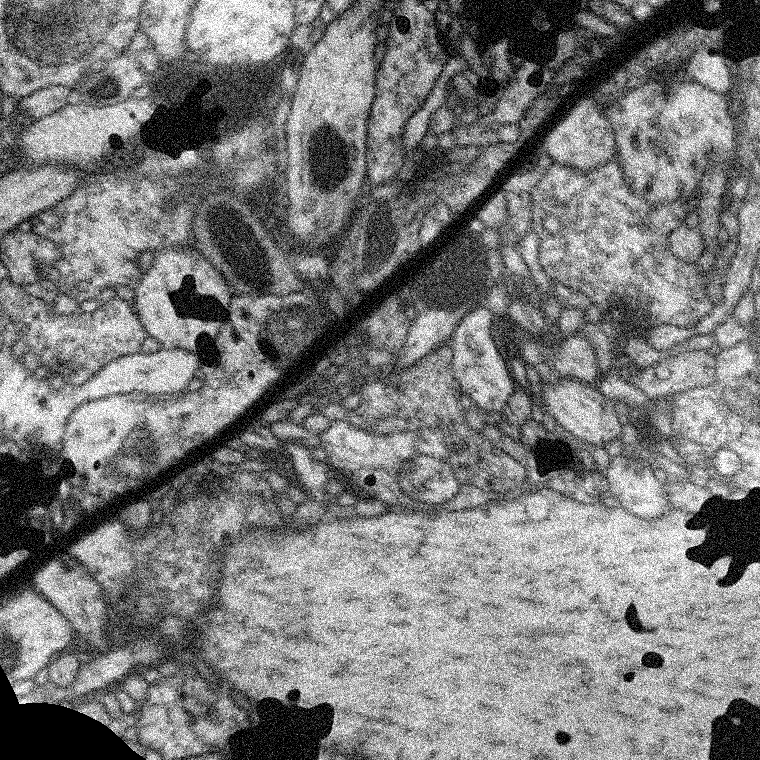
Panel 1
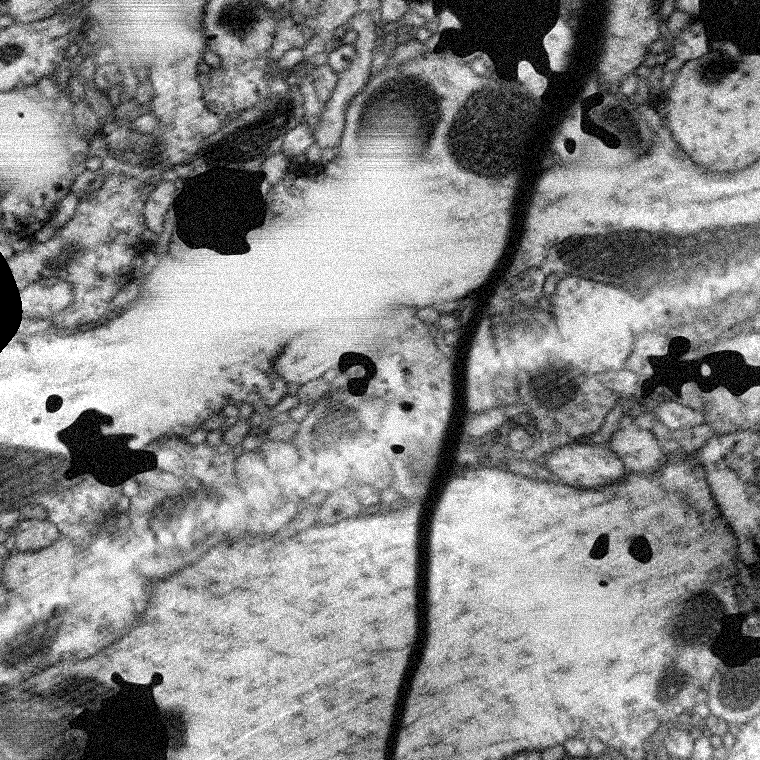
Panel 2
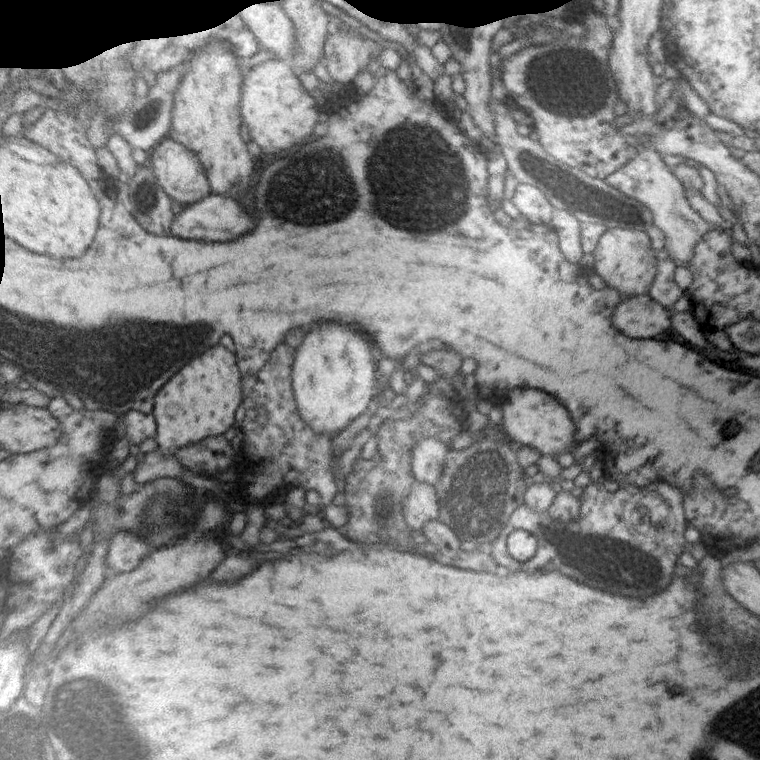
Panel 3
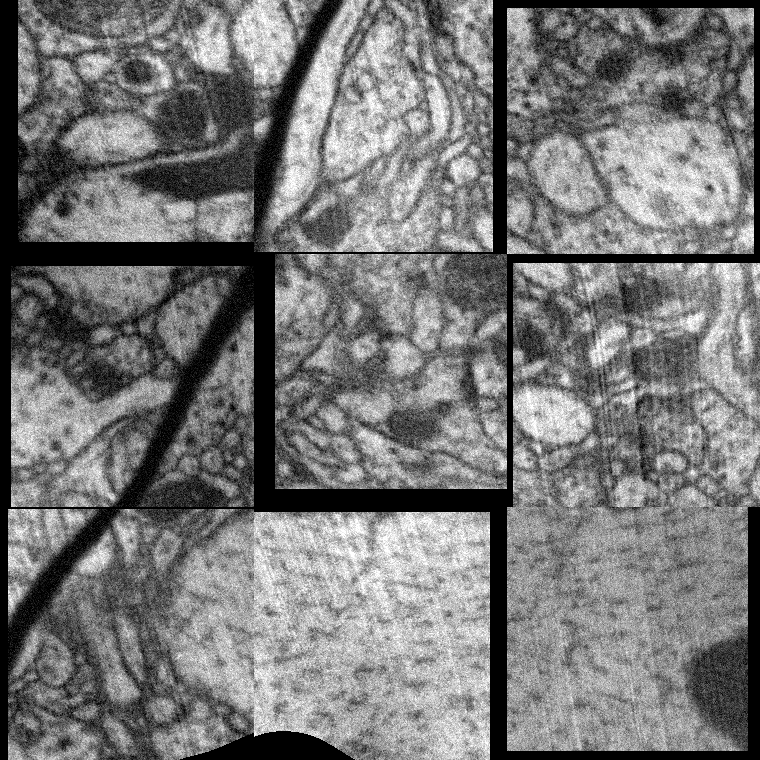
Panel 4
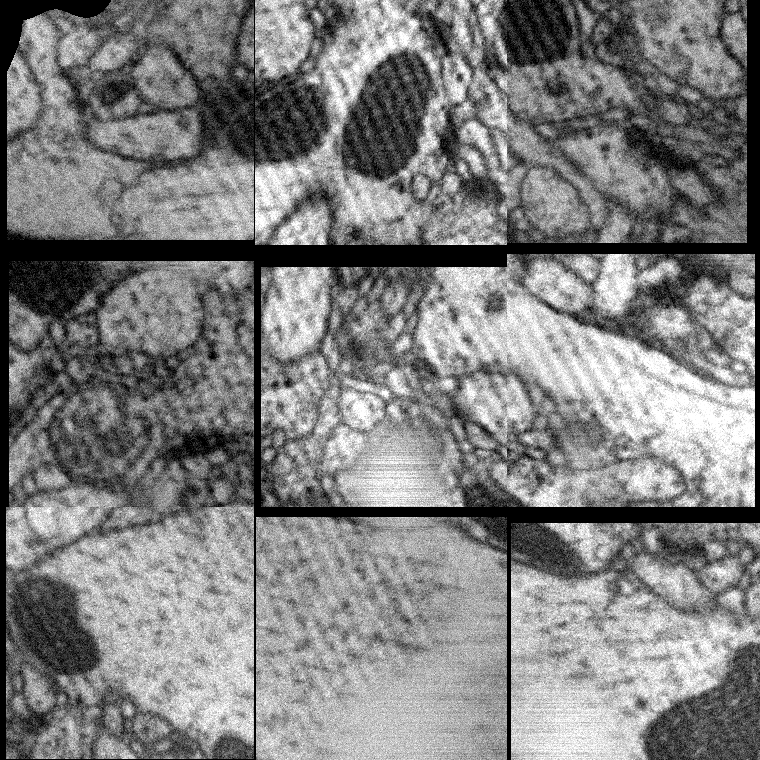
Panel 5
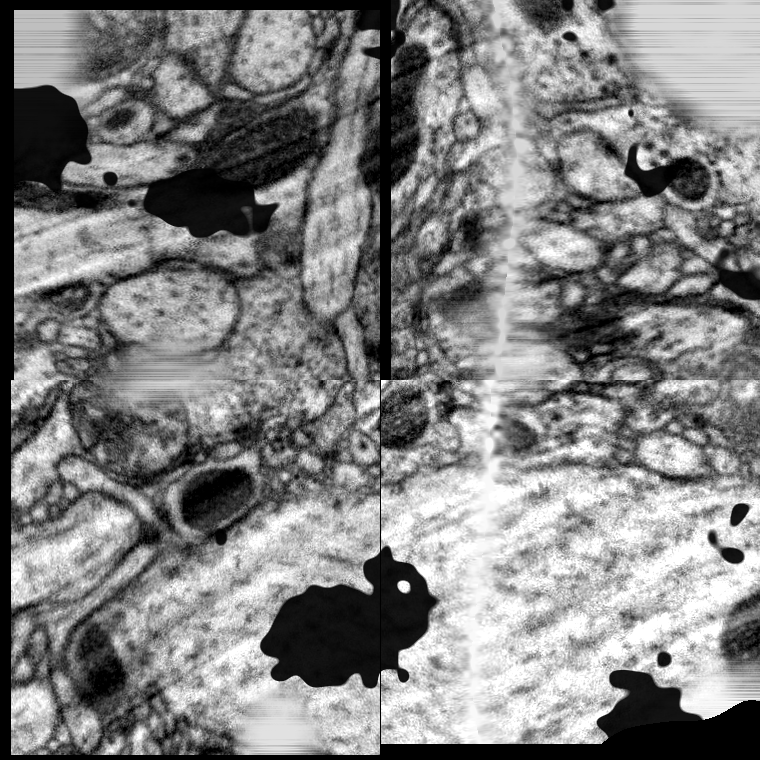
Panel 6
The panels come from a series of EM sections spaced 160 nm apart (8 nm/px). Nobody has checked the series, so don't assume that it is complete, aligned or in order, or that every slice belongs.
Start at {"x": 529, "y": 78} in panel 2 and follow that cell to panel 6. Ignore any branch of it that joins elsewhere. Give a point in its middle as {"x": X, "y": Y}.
{"x": 276, "y": 47}

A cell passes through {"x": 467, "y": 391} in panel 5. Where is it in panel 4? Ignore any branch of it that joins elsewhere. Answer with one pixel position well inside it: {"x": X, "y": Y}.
{"x": 561, "y": 419}

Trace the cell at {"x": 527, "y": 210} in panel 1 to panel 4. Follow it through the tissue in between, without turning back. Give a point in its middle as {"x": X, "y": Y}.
{"x": 513, "y": 209}

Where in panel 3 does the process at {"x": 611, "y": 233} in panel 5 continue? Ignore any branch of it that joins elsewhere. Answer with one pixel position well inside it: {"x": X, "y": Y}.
{"x": 647, "y": 180}

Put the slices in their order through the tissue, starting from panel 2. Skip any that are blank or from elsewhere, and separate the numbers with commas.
2, 3, 5, 6, 4, 1

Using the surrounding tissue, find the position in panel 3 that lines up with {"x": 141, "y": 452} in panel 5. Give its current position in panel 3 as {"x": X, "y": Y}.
{"x": 212, "y": 526}

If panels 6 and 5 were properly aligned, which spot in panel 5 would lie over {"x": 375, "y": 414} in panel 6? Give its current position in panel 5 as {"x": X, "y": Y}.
{"x": 357, "y": 444}

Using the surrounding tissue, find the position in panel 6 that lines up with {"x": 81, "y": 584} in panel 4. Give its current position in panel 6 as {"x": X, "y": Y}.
{"x": 112, "y": 617}

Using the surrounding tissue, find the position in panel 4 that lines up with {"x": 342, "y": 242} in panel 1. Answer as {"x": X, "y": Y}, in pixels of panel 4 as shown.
{"x": 288, "y": 203}

